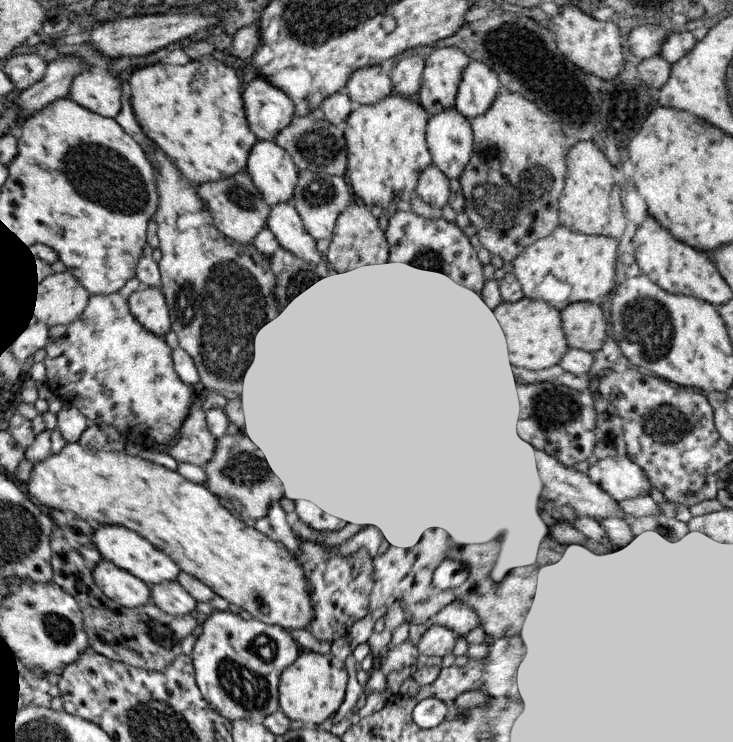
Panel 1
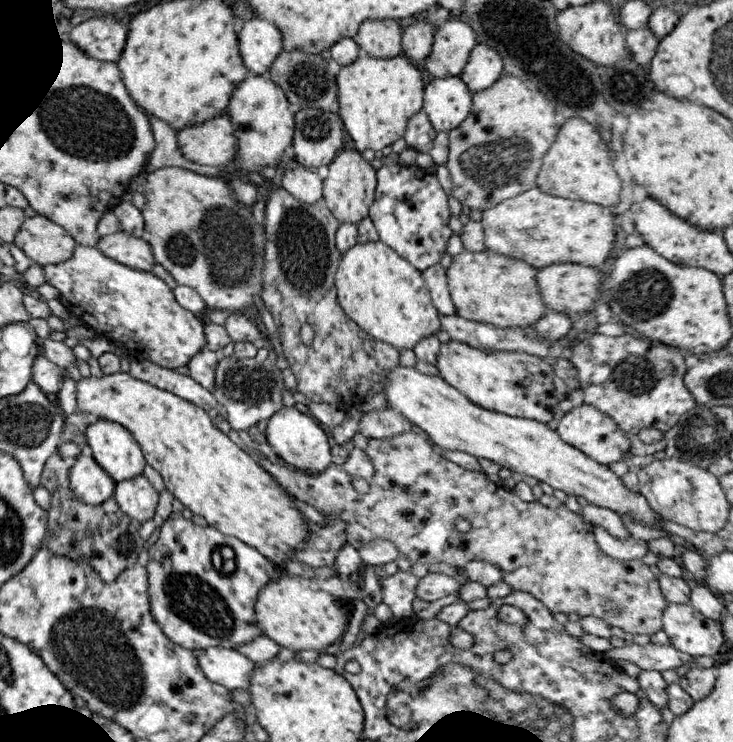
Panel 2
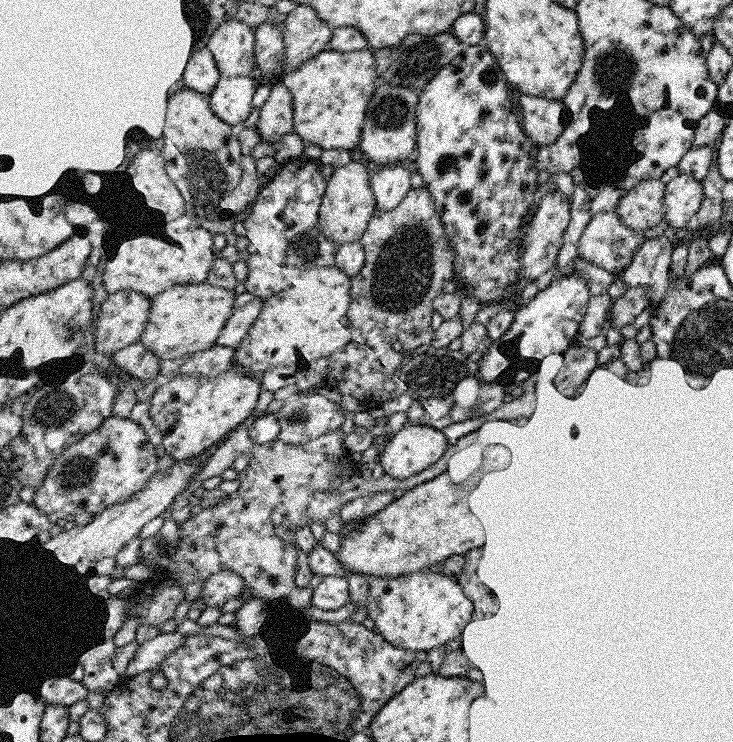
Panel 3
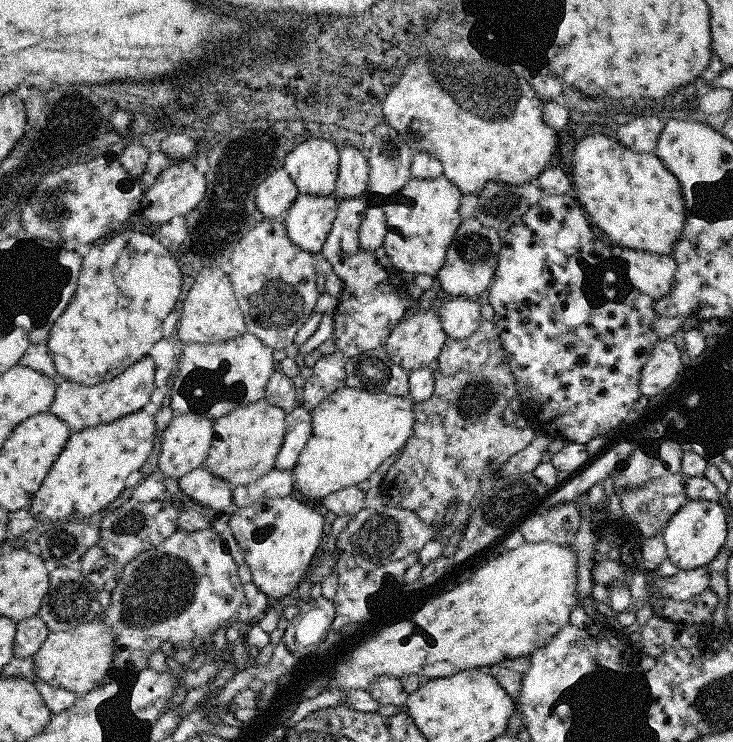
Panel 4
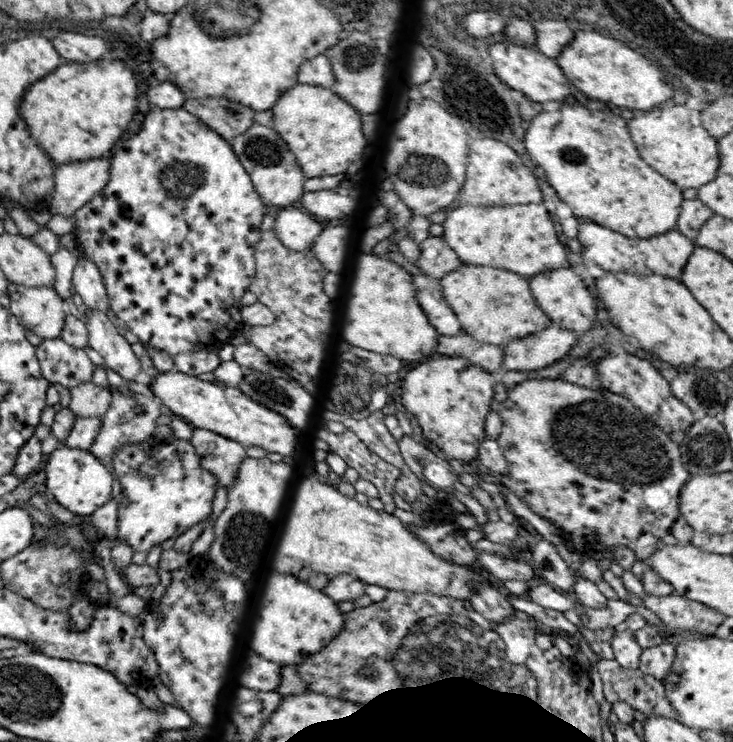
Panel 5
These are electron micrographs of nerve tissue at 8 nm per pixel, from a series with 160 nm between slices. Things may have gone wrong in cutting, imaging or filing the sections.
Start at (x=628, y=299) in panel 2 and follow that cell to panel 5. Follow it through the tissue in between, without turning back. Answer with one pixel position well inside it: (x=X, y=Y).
(x=655, y=312)

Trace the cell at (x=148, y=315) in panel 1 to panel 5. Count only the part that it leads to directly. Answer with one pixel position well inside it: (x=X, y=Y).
(x=42, y=311)

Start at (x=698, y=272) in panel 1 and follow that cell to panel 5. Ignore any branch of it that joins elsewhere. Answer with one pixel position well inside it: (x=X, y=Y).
(x=661, y=255)

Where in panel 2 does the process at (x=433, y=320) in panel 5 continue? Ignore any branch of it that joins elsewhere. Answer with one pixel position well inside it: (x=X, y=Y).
(x=434, y=277)

